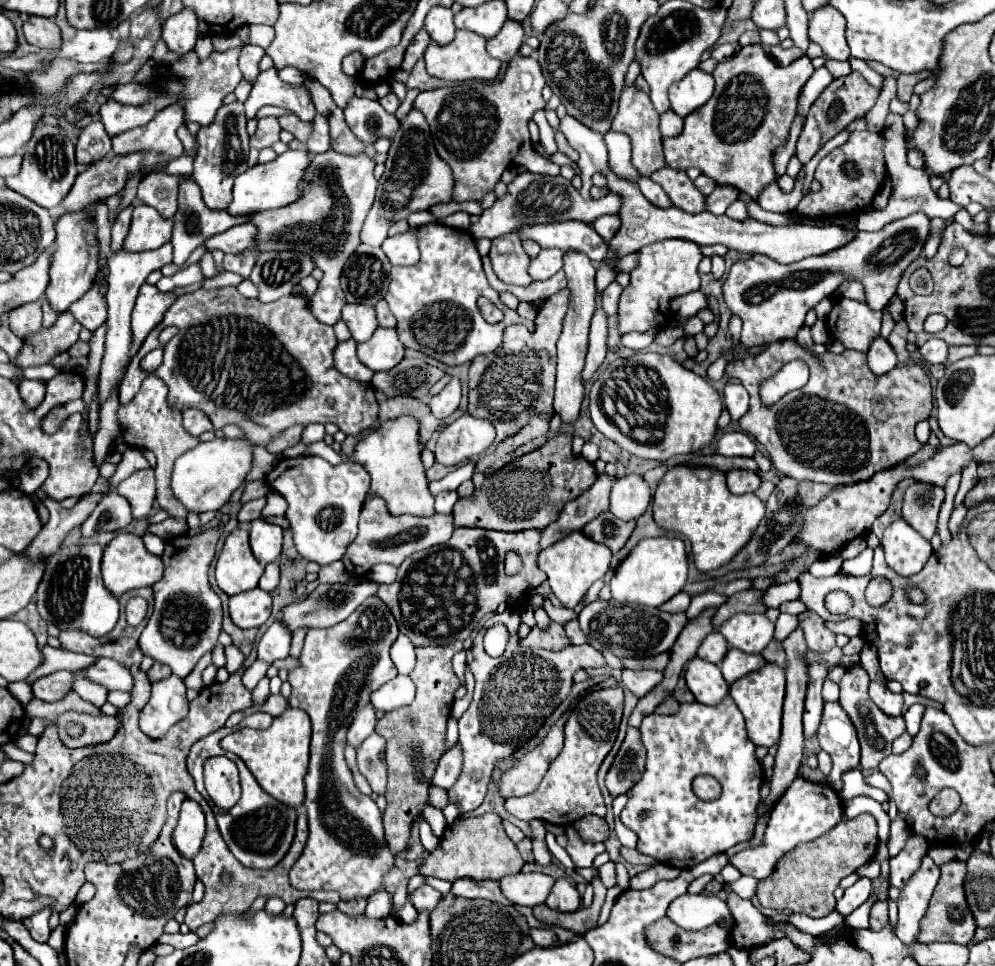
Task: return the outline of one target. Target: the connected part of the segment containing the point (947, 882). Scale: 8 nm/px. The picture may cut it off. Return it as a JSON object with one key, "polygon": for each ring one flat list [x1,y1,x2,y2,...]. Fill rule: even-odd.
{"polygon":[[950,860,940,866,940,880,934,888,932,900,928,904,928,910,920,924,918,942,956,942,956,944,968,944,974,936,976,922,972,918,972,912,964,898,964,876,966,876,966,862]]}

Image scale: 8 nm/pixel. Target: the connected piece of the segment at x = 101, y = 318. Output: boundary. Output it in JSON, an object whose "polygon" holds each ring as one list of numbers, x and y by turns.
{"polygon":[[96,286,90,288,90,292,86,292,86,296,82,300,78,300,76,304,70,306,72,316,90,332,94,332,96,328,100,328,106,322,106,300,100,294,100,290]]}

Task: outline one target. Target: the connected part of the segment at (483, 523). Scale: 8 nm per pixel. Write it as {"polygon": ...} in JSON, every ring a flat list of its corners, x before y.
{"polygon":[[554,434,540,448,486,476,482,488,472,496,460,498,452,512,454,526,474,526,500,532,520,532,530,528,542,530,558,518,566,502,588,490,596,476,594,464,572,452,572,434]]}

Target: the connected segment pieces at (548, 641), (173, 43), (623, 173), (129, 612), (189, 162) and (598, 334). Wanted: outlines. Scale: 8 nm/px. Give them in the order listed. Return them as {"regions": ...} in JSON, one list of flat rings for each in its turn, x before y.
{"regions":[[[556,622,550,624,548,632,540,632,538,628,534,628,520,644,524,648,544,648,544,650,552,650,552,652,558,652,558,650,564,650,564,648,572,646,564,628]],[[188,8,170,16,162,24,162,40,166,42,168,50,178,56,184,56,190,50,194,50,196,38,198,38,198,18]],[[606,132,604,142,610,150,610,168,620,174,620,178,628,178,632,182,638,180,638,170,630,162,630,138,624,132]],[[134,596,128,600,126,604,126,620,128,624,140,624,146,616,146,610,148,610,148,602,140,596]],[[182,155,171,160,161,171,175,175,191,175,193,172,193,159]],[[600,294,596,296,596,314,590,326,590,346,586,354,586,366,582,370,582,380,590,380,592,374,606,358,606,314,600,308]]]}

